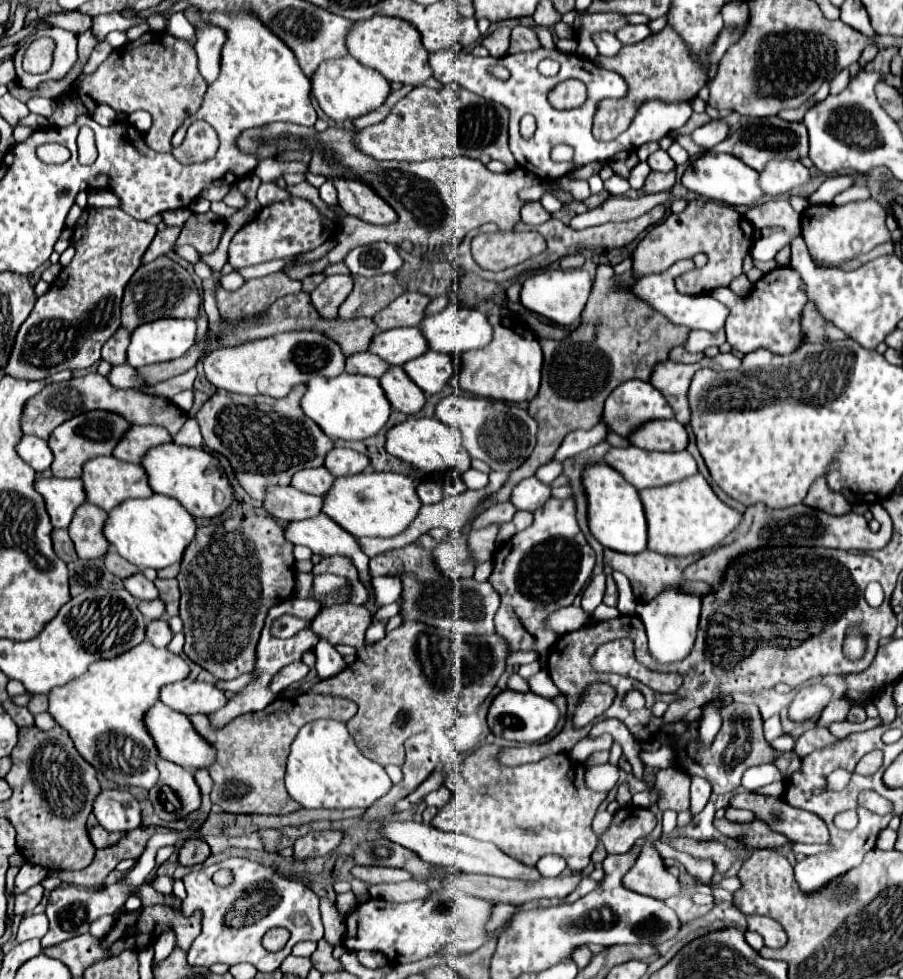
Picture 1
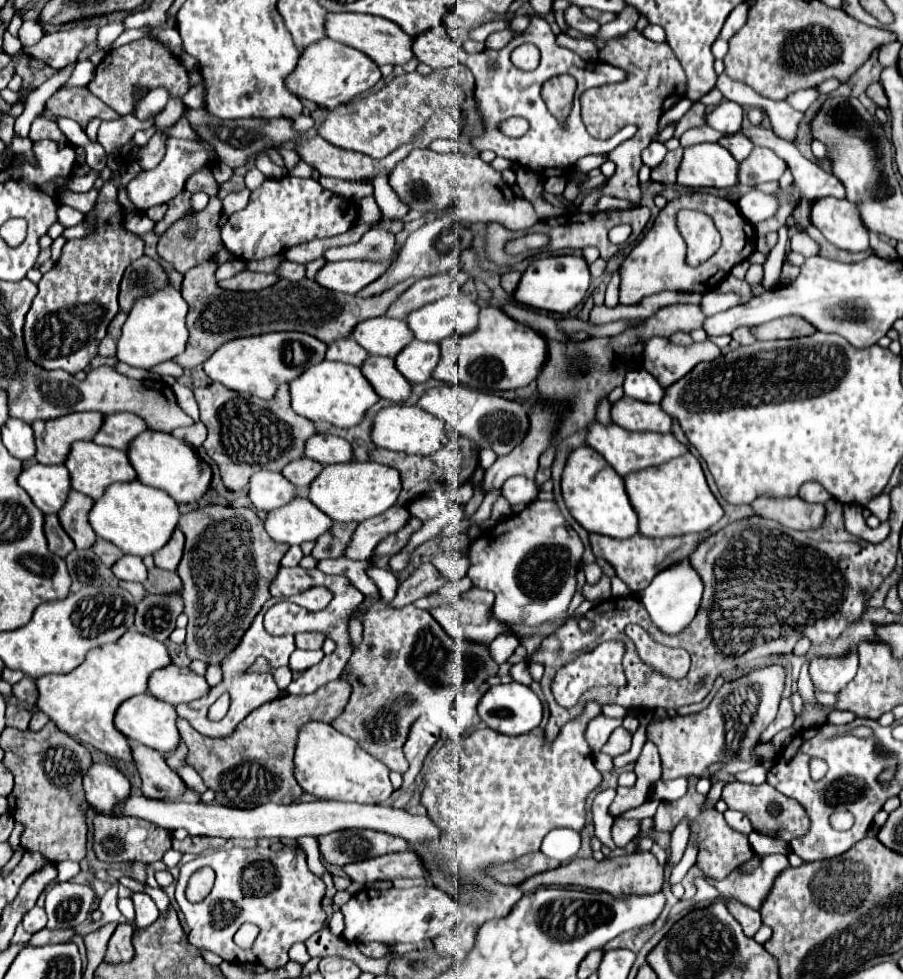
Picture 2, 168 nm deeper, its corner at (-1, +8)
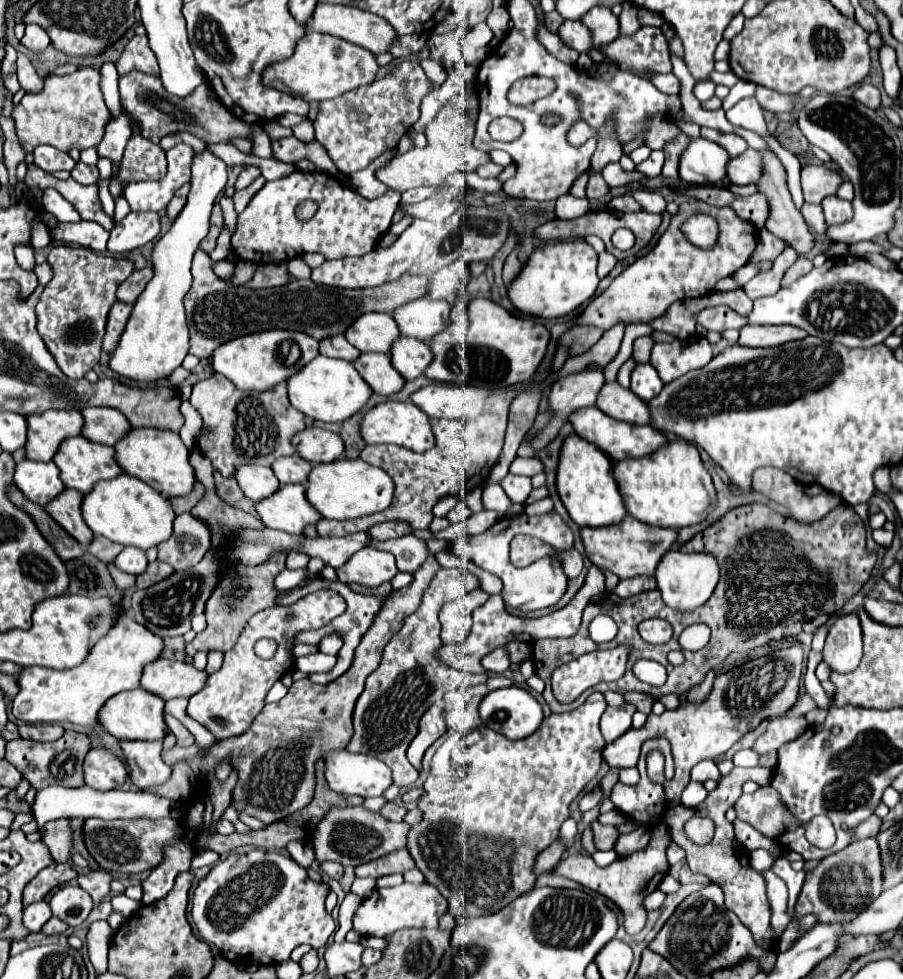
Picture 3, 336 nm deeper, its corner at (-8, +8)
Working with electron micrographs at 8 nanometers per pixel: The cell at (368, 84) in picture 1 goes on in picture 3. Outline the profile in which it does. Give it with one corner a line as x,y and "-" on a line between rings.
309,31
303,35
303,39
297,41
295,51
287,61
269,65
263,71
263,85
301,97
305,101
325,101
371,83
377,75
377,69
379,65
375,61
375,55
371,55
367,49
333,35

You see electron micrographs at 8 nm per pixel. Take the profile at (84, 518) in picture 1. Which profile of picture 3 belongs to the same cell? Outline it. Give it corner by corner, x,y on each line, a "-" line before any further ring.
65,489
55,497
55,501
47,503
43,509
71,535
75,537
83,547
87,547
93,539
91,529
87,529
83,515
81,515
81,501
83,495
75,489

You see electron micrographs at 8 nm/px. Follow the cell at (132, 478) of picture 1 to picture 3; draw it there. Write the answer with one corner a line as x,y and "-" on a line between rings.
81,435
63,439
53,463
61,471
61,481
81,493
89,493
101,479
113,479
123,473
113,459
113,447
93,443

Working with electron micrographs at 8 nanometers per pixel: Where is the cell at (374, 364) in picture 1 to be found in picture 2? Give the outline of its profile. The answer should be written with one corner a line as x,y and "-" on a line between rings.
352,337
334,341
332,345
328,345
328,353
326,353
326,359
342,361
342,363
356,365
356,367
360,367
368,357
370,357
370,353
362,345
358,345

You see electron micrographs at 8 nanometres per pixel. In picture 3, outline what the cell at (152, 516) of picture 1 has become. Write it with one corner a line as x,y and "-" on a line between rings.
121,473
119,477
109,479
109,481
95,483
95,489
83,497
81,511
83,511
83,519
87,527
95,535
107,537
121,545
149,549
167,541
173,533
175,513
171,509
169,499
159,495
141,479
131,477
127,473

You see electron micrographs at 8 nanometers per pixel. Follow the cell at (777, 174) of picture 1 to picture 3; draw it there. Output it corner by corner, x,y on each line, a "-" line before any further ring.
747,149
739,157
727,163
727,179
733,185
757,183
761,175
761,155
755,149

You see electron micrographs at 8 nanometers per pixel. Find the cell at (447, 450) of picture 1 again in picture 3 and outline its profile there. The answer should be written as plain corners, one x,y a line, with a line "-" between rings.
389,399
389,401
377,403
359,421
359,431
361,431
361,437
365,439
365,443
369,443
369,445
393,443
393,445
401,445
405,449
411,449
415,453
423,453
423,451
431,449
431,445
435,445
429,417
419,407
415,407
411,401
403,403
403,401

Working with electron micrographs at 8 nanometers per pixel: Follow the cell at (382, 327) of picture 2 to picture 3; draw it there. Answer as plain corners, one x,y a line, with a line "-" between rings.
365,313
357,317
355,323
345,331
345,339
357,347
361,353
379,351
389,353
393,341
399,337
397,323
391,315
383,313

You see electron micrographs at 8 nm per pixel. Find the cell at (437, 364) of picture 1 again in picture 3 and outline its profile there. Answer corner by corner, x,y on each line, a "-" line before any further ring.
399,337
393,343
393,349
389,351
389,355
391,355
393,367
407,381
423,375
425,367
431,363
431,349
423,341
413,337

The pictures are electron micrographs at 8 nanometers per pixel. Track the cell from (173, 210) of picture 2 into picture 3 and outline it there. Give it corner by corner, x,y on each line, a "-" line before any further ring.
183,185
183,187
175,193
175,197
169,201
169,205
167,205
167,215
169,215
169,219
175,219
175,217
181,213
181,209
185,207
187,193
189,193
189,185

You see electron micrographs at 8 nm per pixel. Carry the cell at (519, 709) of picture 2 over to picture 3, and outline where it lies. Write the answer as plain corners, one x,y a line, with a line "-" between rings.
511,685
487,693
479,705
479,717
485,727
509,739
525,739
541,725
543,709
527,689

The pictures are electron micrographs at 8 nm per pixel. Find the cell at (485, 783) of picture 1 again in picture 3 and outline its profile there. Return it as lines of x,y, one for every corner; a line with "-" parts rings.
591,693
581,707
577,707
577,709
573,709
569,713
551,713
549,717
545,717
543,725
531,737
525,737
525,739
519,739
519,741
511,741
511,739
491,731
489,727
479,727
479,729
467,733
453,751
447,751
445,747
441,747
433,755
433,759
431,759
431,773
429,773
429,777
425,781
425,795
417,803
417,807
423,811
423,819
417,825
413,825
411,831
407,833
407,849
409,849
417,869
421,869
421,873
425,875
425,881
435,885
439,889
439,893
447,899
451,915
463,915
463,913
469,915
469,917
491,915
491,913
501,911
505,905
515,901
519,895
523,895
523,893
533,889
533,885
535,885
533,867
535,867
537,855
557,839
561,823
569,817
571,801
597,775
599,765
603,761
605,741
603,741
603,735
599,731
599,719
605,713
605,707
607,707
607,703
605,703
603,693

